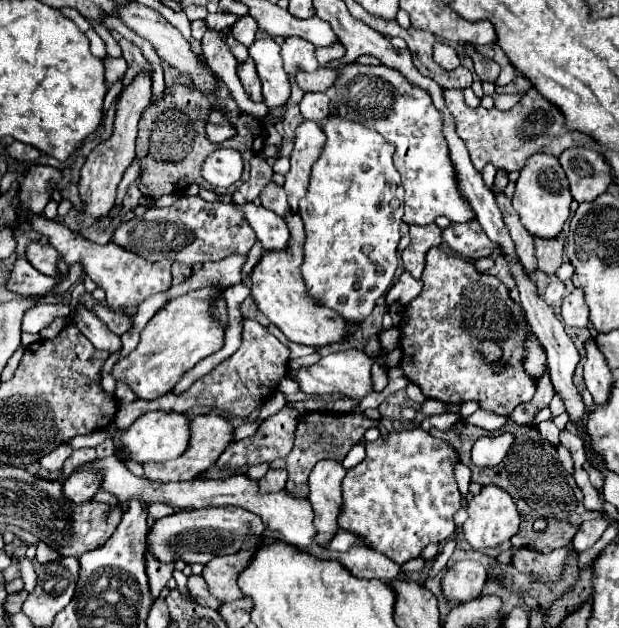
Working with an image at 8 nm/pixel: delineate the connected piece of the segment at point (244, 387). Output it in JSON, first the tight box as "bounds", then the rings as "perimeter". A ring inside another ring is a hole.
{"bounds":[115,319,289,431],"perimeter":[[[243,319],[241,347],[237,349],[237,353],[233,353],[229,359],[219,363],[211,373],[197,379],[181,395],[169,393],[169,395],[163,395],[161,399],[155,399],[155,401],[135,399],[131,403],[121,403],[115,413],[115,425],[121,431],[125,431],[145,411],[183,413],[193,407],[215,407],[219,411],[227,411],[235,417],[245,419],[277,391],[277,383],[287,375],[287,371],[289,371],[289,349],[277,337],[273,337],[265,327],[261,327],[257,321]]]}

